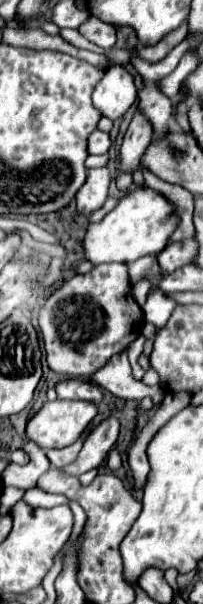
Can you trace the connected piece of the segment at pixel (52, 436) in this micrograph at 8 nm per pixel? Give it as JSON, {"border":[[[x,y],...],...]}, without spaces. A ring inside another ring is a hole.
{"border":[[[48,401],[28,421],[26,433],[42,449],[68,447],[86,431],[98,413],[96,403],[88,401]]]}

